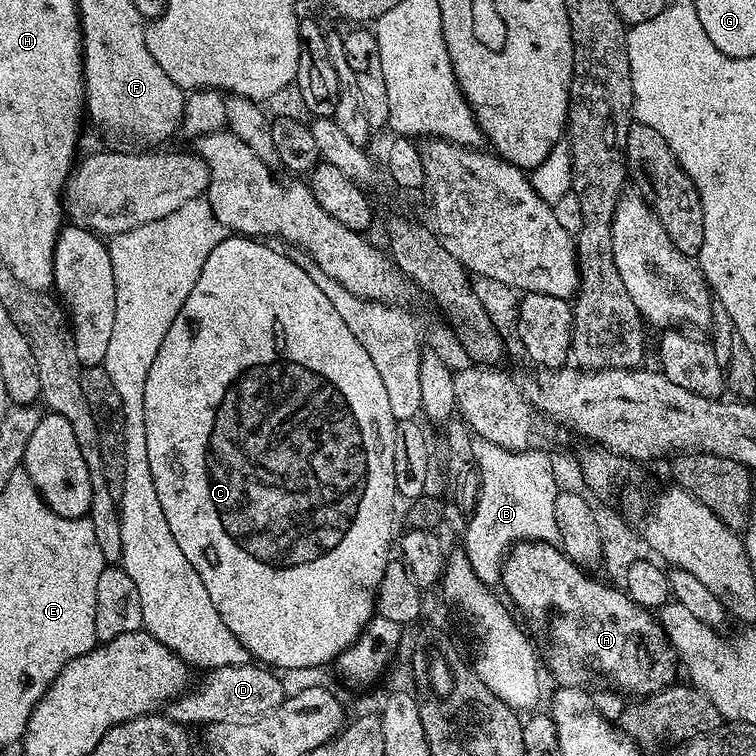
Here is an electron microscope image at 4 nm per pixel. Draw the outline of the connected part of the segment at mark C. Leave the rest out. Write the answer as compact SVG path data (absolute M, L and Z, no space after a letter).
M228 234L218 246L210 252L206 258L205 265L202 266L201 276L194 283L194 288L186 302L182 303L182 308L178 316L174 318L173 325L167 330L166 336L162 339L162 344L158 347L157 357L154 362L150 362L150 374L146 374L146 394L145 394L145 424L146 424L146 447L147 457L150 460L150 471L154 478L154 487L158 490L158 506L162 506L162 511L166 514L166 520L170 524L170 534L174 534L174 542L178 542L182 554L186 554L186 562L198 570L202 578L202 586L206 594L210 594L210 602L214 602L214 610L222 618L226 626L234 633L234 638L246 646L249 657L261 665L272 670L280 668L316 668L319 664L331 665L337 656L341 656L345 650L360 637L362 630L368 625L377 611L377 592L382 582L383 572L390 559L390 553L394 548L394 536L392 540L392 515L396 512L396 500L398 493L394 482L394 446L396 445L396 425L398 421L394 414L390 414L390 401L386 395L386 386L382 382L382 377L378 374L378 369L374 367L374 362L370 359L370 354L366 354L366 349L362 347L362 342L354 338L354 334L347 328L346 322L342 322L338 310L334 310L334 302L322 294L318 282L314 282L312 272L304 269L302 265L295 264L288 256L283 256L276 248L271 248L271 243L261 242L256 238L249 238L239 234Z

